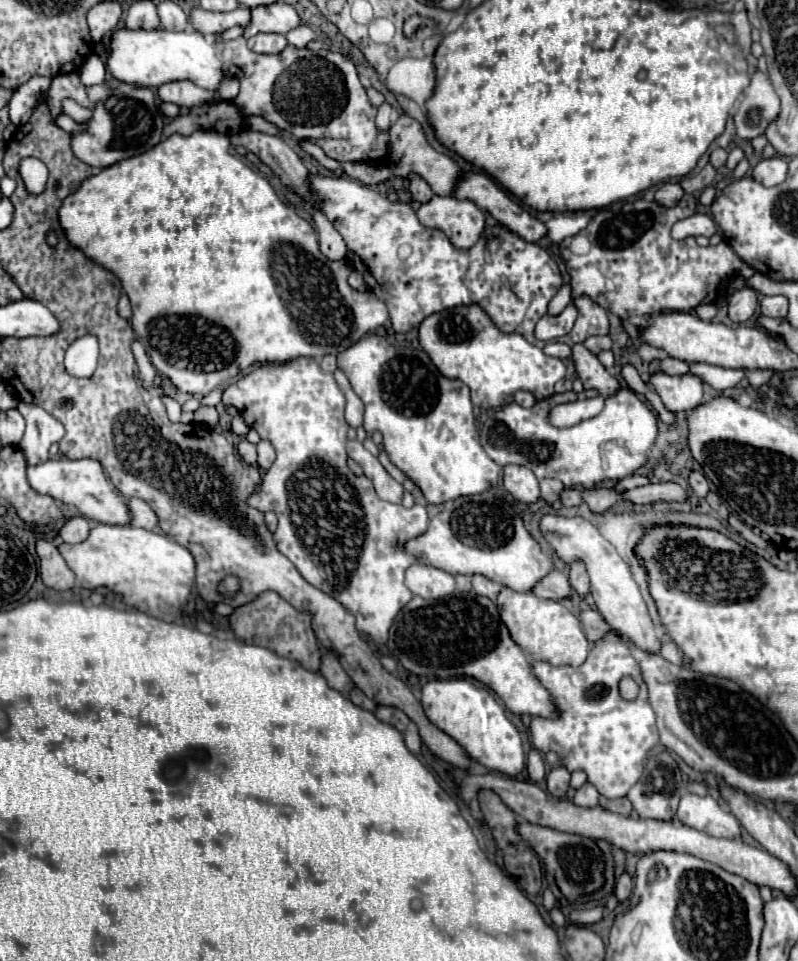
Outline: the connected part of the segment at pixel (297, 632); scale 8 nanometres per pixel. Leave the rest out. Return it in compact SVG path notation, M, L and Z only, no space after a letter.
M267 591L267 593L259 595L257 599L245 603L241 607L235 607L233 613L227 617L227 621L229 621L231 631L241 641L259 645L259 647L267 647L281 657L303 663L303 667L307 667L309 671L319 671L321 649L319 649L317 637L311 629L311 615L307 615L305 611L297 611L295 607L291 607L285 599L281 599L273 591Z

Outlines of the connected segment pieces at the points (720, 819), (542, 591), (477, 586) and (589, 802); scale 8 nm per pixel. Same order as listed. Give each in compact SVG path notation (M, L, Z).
M685 793L677 809L677 819L687 827L693 827L713 837L741 837L739 821L729 811L725 811L711 795L699 797L693 793Z
M551 571L543 579L539 579L537 585L531 589L533 595L543 599L555 599L555 601L569 597L569 591L571 591L571 585L561 571Z
M473 575L471 579L473 579L473 589L475 589L477 595L489 597L491 601L497 599L497 595L499 595L499 591L501 591L501 585L499 585L499 583L489 581L489 579L485 579L483 575Z
M585 783L581 785L577 791L575 791L575 797L573 797L573 803L577 807L595 807L599 803L599 793L597 789L591 785L591 783Z

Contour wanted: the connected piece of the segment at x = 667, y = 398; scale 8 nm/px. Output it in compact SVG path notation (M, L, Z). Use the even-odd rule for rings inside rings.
M655 371L649 377L649 385L657 391L663 405L673 413L695 409L703 401L703 381L697 375L667 375Z

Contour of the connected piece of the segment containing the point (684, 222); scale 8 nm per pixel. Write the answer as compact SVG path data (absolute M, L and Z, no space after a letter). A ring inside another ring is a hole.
M695 213L687 219L681 219L679 223L673 225L671 229L671 237L673 239L685 239L687 235L705 235L705 237L713 237L717 233L717 225L709 215L703 213Z

